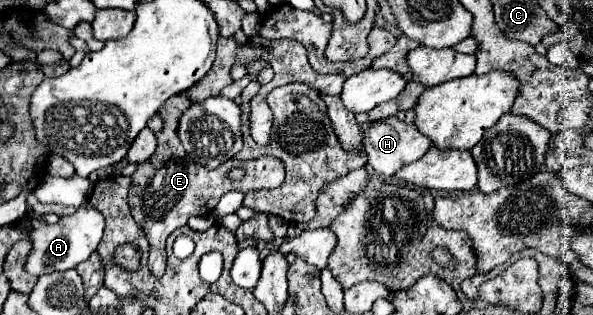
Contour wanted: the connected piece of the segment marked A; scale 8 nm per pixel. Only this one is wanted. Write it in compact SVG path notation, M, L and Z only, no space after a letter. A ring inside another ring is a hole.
M82 203L74 215L68 217L60 217L60 221L56 225L42 225L36 219L30 221L30 229L28 235L32 237L32 253L26 261L28 273L32 275L44 275L44 273L52 273L52 271L66 271L76 267L78 263L86 261L88 255L92 251L96 251L100 239L102 239L102 231L104 231L104 215L94 209L92 203Z

